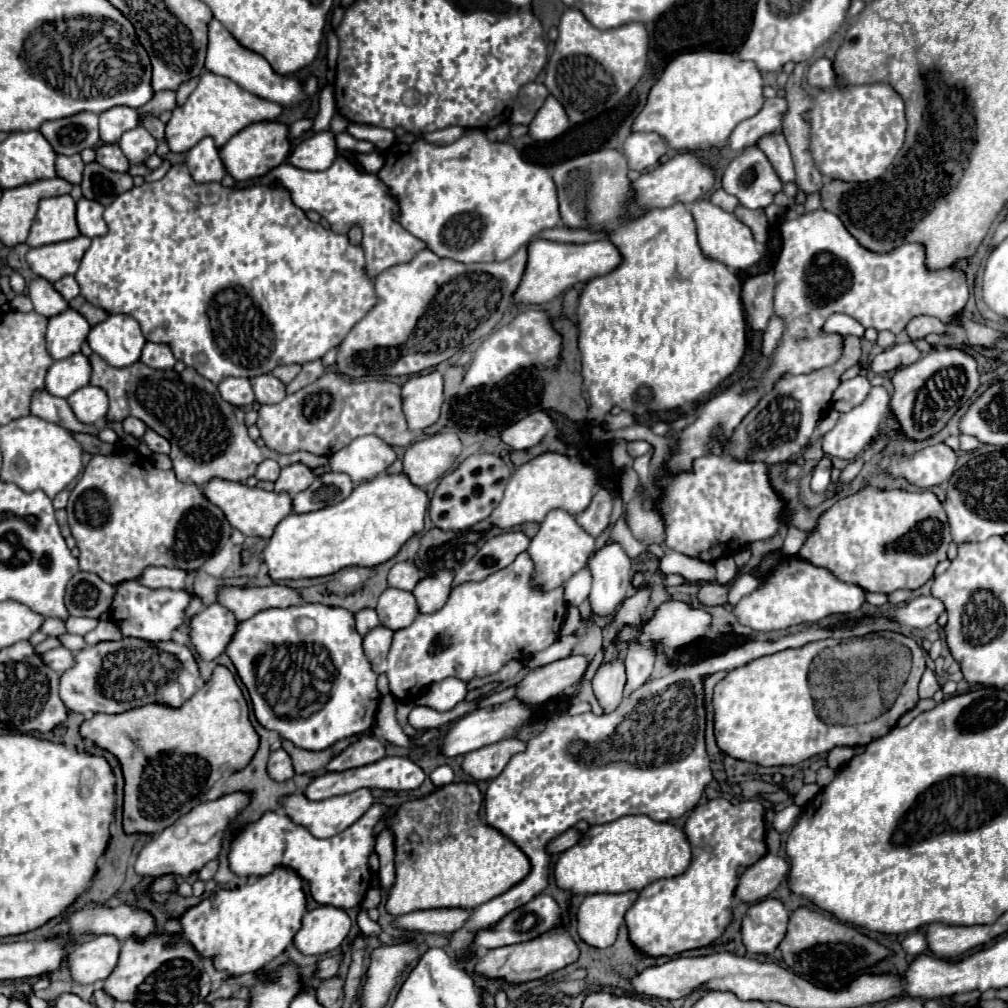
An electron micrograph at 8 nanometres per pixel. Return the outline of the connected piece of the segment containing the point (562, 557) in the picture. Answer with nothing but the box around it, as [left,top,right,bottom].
[528,509,596,589]

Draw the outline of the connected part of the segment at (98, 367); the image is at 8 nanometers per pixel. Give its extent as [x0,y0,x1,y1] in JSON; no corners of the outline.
[90,355,328,487]

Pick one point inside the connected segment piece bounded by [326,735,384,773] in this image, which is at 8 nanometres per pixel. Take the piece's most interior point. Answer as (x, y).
(367, 750)

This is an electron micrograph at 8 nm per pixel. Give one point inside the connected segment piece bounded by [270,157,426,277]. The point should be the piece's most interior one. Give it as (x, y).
(341, 194)

